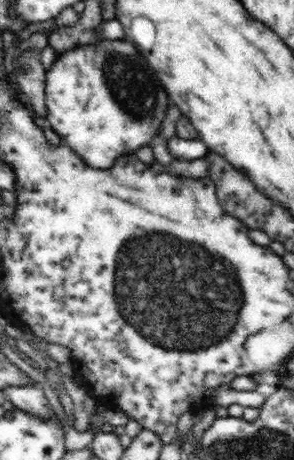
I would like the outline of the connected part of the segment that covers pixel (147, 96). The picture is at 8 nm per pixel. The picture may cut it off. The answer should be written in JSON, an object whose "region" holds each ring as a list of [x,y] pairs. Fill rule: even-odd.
{"region":[[[100,40],[86,46],[76,46],[60,54],[45,74],[46,120],[58,133],[63,145],[68,145],[92,168],[107,169],[124,153],[135,153],[144,145],[156,144],[156,133],[161,127],[170,98],[156,71],[142,53],[125,40]]]}

